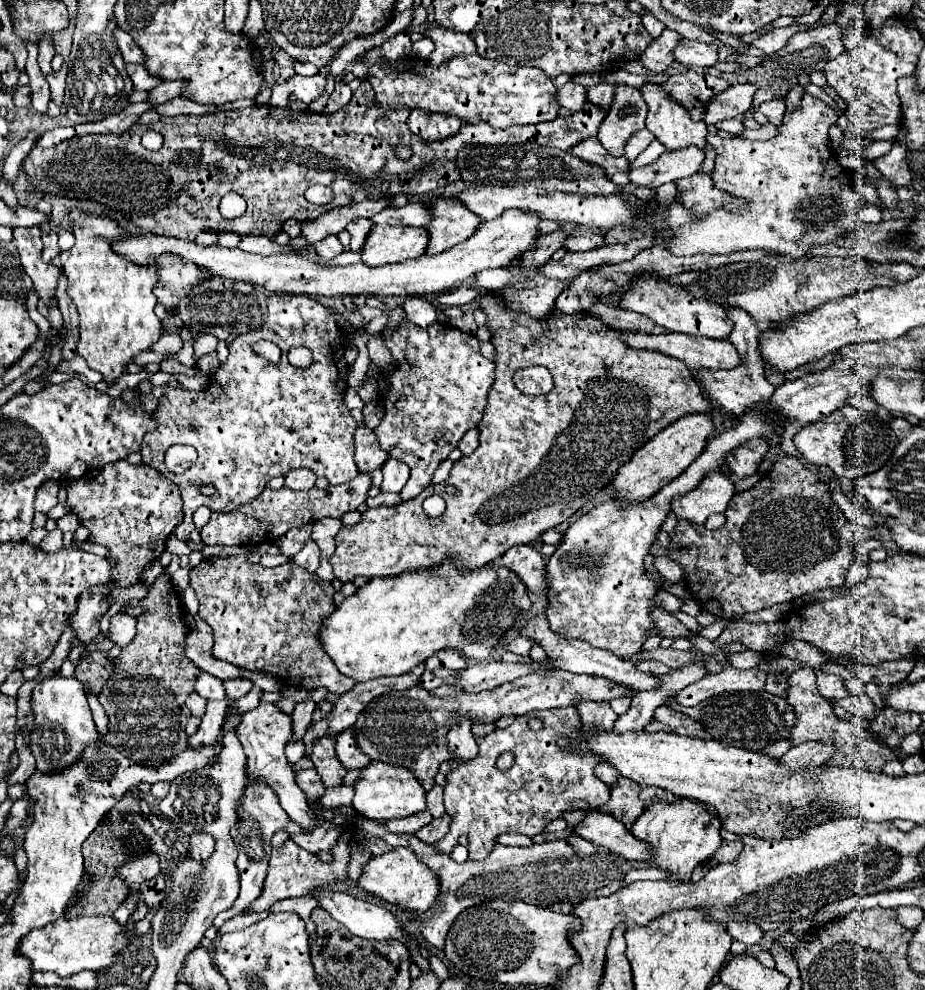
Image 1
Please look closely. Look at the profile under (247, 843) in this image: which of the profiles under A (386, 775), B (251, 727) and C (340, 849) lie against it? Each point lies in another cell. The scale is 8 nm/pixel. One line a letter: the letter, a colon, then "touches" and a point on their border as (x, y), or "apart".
A: apart
B: touches (274, 793)
C: touches (263, 880)

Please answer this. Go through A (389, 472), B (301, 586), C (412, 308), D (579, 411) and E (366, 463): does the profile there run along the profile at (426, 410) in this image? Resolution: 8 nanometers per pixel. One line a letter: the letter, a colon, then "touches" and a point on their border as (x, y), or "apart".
A: touches (406, 465)
B: apart
C: touches (419, 325)
D: touches (488, 392)
E: touches (379, 444)

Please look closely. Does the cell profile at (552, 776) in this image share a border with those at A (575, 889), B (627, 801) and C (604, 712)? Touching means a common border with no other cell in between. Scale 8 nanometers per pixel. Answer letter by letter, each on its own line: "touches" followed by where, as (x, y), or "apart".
A: touches (484, 858)
B: touches (608, 798)
C: touches (580, 717)

